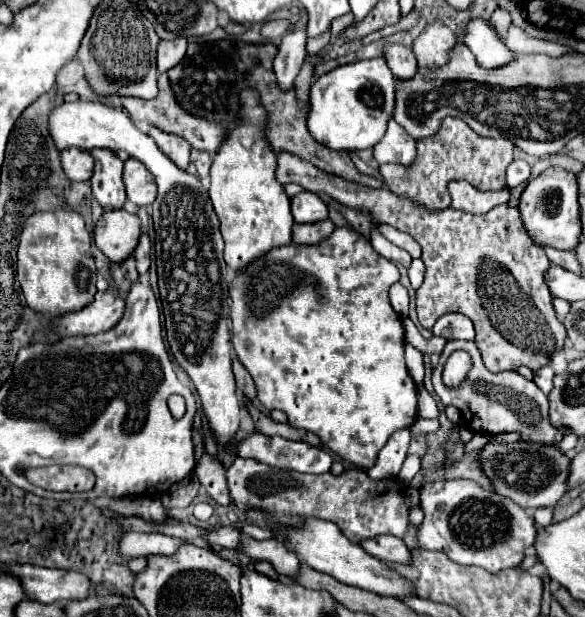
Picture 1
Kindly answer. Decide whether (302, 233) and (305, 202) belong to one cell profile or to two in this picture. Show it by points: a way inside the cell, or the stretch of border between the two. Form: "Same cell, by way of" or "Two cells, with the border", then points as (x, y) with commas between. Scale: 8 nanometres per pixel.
Two cells, with the border (294, 223), (312, 224), (315, 222), (321, 222), (321, 220), (326, 220), (328, 217)

